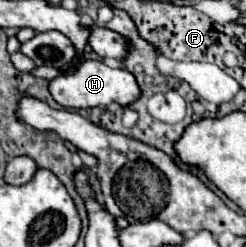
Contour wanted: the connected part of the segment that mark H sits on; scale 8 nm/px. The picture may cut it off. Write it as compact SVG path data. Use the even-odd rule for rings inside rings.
M85 61L73 75L61 75L53 79L49 83L49 91L59 105L73 109L91 109L91 107L107 109L111 103L125 107L141 97L141 89L127 69L111 69L103 61Z

